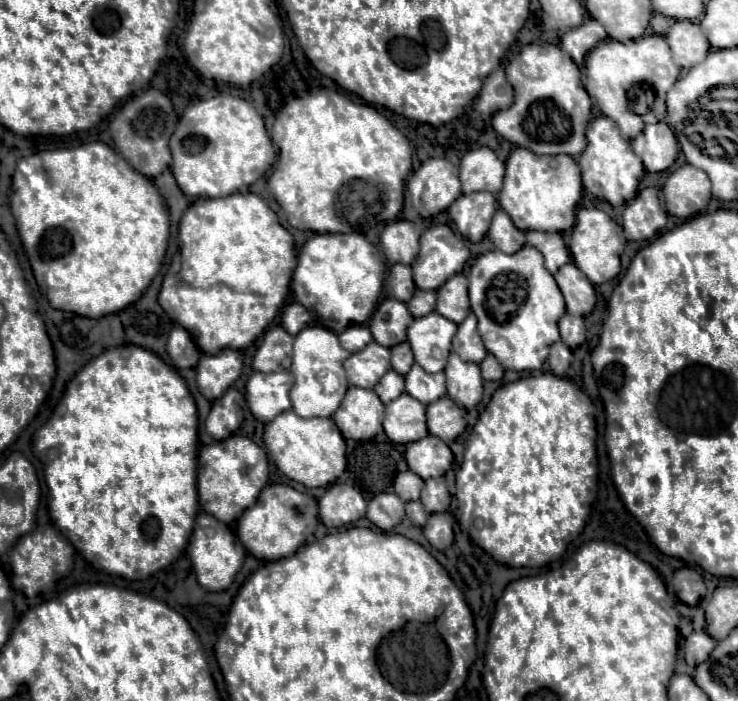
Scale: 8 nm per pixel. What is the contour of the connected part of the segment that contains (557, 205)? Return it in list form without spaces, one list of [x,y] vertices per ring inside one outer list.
[[[516,147],[505,162],[505,182],[499,192],[499,206],[523,232],[565,232],[575,222],[575,208],[581,194],[581,170],[571,156],[539,156],[527,148]]]

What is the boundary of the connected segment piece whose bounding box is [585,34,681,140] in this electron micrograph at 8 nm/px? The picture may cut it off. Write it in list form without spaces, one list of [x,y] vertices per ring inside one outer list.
[[[649,34],[639,40],[631,40],[627,44],[617,42],[617,40],[605,40],[589,52],[587,62],[585,62],[585,78],[587,78],[589,94],[597,100],[601,112],[619,126],[621,134],[627,140],[633,140],[637,134],[643,132],[643,126],[647,126],[643,124],[641,116],[631,112],[627,106],[629,86],[633,86],[635,82],[649,82],[655,88],[655,96],[665,96],[667,90],[679,78],[679,72],[681,68],[673,64],[669,46],[665,38],[659,34]]]

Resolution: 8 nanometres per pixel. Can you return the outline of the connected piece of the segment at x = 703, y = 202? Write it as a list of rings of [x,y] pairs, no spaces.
[[[685,164],[667,178],[663,194],[671,216],[691,218],[707,208],[711,200],[711,182],[703,170]]]

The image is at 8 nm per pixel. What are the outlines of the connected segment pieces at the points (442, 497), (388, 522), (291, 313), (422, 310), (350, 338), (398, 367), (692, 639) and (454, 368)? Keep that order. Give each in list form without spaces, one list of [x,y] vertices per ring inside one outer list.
[[[427,480],[421,492],[421,504],[425,504],[427,512],[445,512],[451,504],[451,494],[447,492],[445,484],[439,480]]]
[[[381,492],[377,494],[367,508],[367,518],[381,530],[395,528],[405,518],[405,502],[397,494]]]
[[[293,302],[293,304],[289,304],[285,310],[283,310],[283,316],[281,316],[281,324],[283,324],[283,328],[289,332],[289,334],[297,334],[297,332],[301,332],[301,328],[305,328],[309,322],[311,322],[311,312],[305,308],[305,306],[301,306],[301,304],[297,304],[297,302]]]
[[[415,290],[413,298],[407,302],[407,308],[409,312],[419,318],[419,316],[425,316],[429,312],[435,310],[435,292],[425,292],[425,290]]]
[[[353,324],[343,334],[339,334],[339,340],[347,352],[359,352],[361,348],[365,348],[365,344],[369,344],[373,340],[373,336],[367,326]]]
[[[401,342],[401,344],[397,344],[397,346],[391,348],[391,368],[397,374],[405,376],[409,372],[409,368],[413,366],[413,362],[415,360],[413,360],[413,352],[411,352],[409,342]]]
[[[693,632],[687,636],[687,642],[685,642],[685,662],[689,666],[697,666],[701,662],[705,662],[711,654],[711,650],[715,648],[715,640],[705,634],[705,632]]]
[[[451,352],[449,362],[445,366],[445,376],[447,376],[447,396],[457,406],[471,410],[481,402],[483,378],[477,364],[465,362],[455,352]]]

